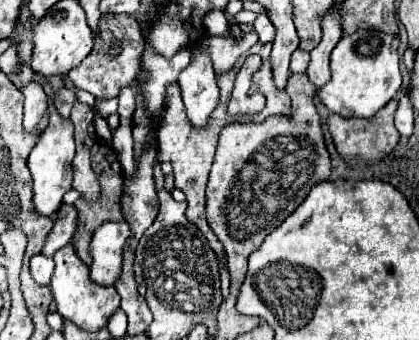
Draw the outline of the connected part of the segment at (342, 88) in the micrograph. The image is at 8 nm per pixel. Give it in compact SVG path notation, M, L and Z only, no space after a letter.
M357 30L351 36L343 36L331 54L331 80L317 90L319 102L343 118L373 118L401 88L397 48L399 38L377 30Z

